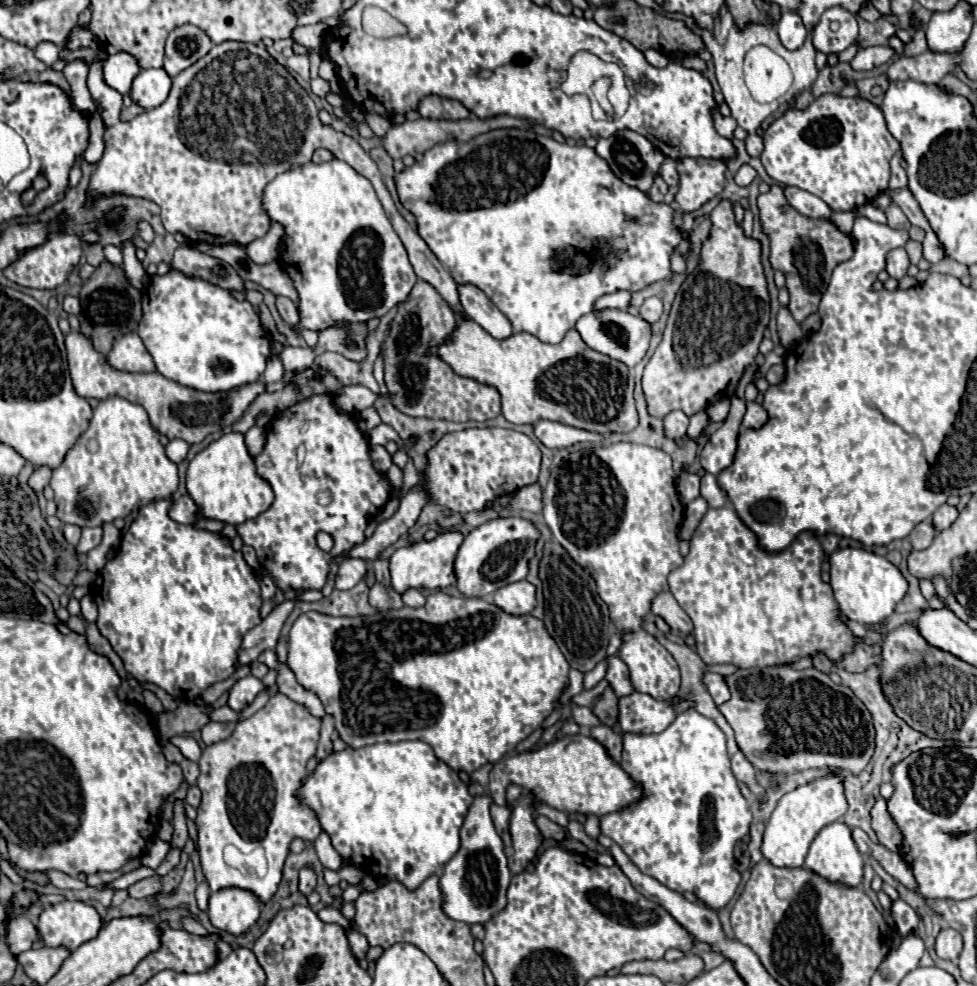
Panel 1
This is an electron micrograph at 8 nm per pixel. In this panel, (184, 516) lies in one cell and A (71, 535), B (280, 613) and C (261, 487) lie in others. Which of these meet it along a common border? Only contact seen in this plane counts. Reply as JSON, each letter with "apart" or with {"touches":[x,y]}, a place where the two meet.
{"A":"apart","B":"apart","C":{"touches":[195,505]}}

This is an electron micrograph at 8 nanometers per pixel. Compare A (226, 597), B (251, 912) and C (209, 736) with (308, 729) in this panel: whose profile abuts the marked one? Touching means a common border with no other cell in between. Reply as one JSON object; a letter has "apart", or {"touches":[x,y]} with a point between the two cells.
{"A":"apart","B":{"touches":[241,889]},"C":{"touches":[223,739]}}

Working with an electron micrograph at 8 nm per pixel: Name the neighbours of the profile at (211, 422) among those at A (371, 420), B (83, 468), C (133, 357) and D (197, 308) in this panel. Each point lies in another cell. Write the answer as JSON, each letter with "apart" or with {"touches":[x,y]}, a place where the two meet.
{"A":"apart","B":{"touches":[134,403]},"C":{"touches":[125,370]},"D":{"touches":[201,390]}}

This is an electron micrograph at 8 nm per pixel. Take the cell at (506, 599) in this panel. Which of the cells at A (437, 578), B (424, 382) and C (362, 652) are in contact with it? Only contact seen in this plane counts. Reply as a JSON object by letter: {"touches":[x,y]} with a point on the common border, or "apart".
{"A":"apart","B":"apart","C":{"touches":[506,611]}}

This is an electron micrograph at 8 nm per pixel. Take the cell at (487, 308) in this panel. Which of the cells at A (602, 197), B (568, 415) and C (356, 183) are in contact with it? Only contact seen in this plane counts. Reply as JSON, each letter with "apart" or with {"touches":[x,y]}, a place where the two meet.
{"A":{"touches":[491,303]},"B":{"touches":[487,331]},"C":"apart"}

